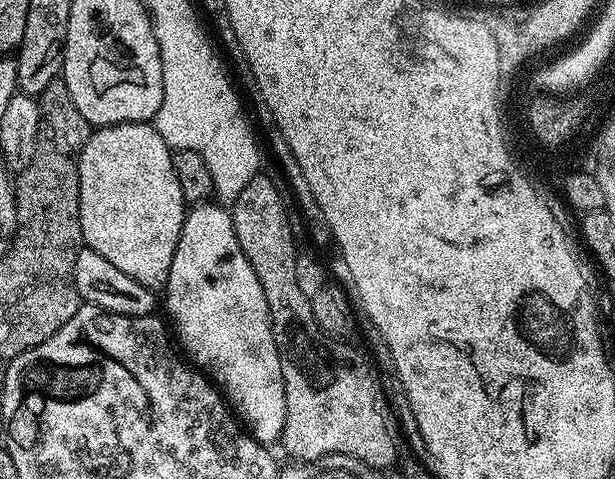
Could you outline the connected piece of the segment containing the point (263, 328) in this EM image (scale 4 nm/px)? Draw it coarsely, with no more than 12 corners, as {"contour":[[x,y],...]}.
{"contour":[[186,214],[163,288],[180,350],[244,430],[287,409],[263,285],[232,214]]}

